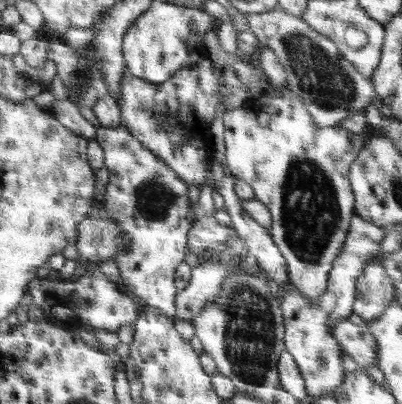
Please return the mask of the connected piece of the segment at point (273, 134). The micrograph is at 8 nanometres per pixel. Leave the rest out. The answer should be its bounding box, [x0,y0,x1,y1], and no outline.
[214,49,366,302]

